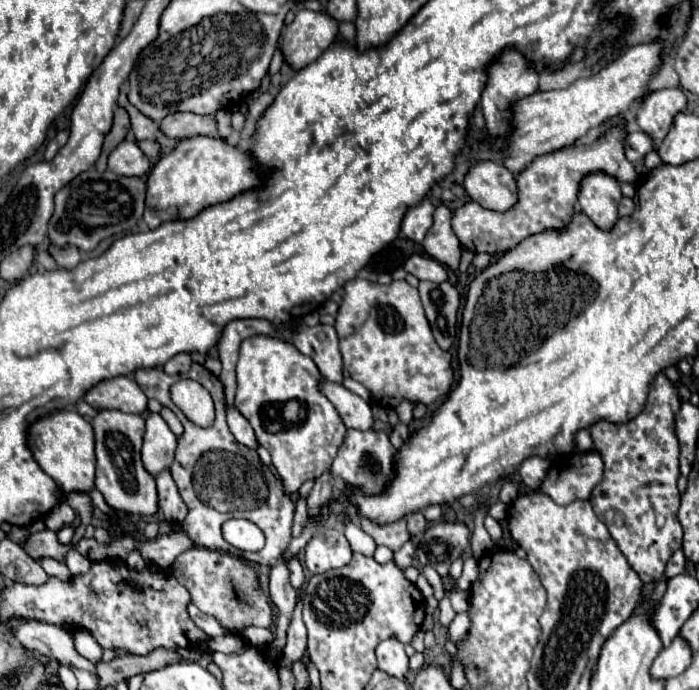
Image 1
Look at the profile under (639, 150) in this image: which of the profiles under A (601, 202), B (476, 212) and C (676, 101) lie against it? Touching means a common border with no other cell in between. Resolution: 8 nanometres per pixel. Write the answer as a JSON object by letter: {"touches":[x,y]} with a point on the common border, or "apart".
{"A":"apart","B":{"touches":[624,150]},"C":{"touches":[649,137]}}

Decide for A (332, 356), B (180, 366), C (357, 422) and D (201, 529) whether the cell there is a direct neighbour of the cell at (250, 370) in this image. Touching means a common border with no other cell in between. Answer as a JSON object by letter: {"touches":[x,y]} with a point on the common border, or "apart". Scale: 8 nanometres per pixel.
{"A":{"touches":[309,357]},"B":"apart","C":{"touches":[332,404]},"D":{"touches":[281,483]}}

